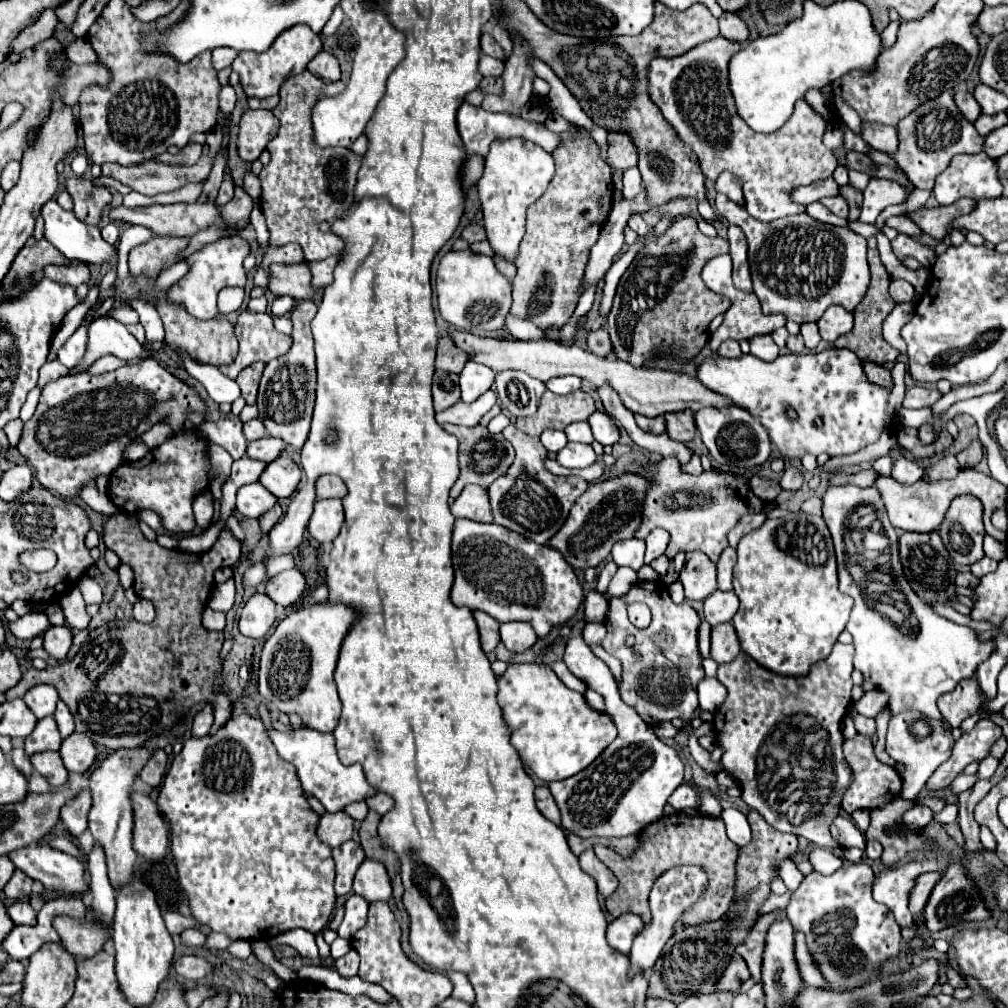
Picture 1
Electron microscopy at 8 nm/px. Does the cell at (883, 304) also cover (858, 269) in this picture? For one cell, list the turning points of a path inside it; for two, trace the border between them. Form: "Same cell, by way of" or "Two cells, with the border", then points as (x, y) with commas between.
Two cells, with the border (853, 312), (854, 309), (856, 309), (856, 307), (864, 300), (864, 297), (866, 296), (871, 281), (871, 273), (869, 270), (867, 260), (868, 247)

